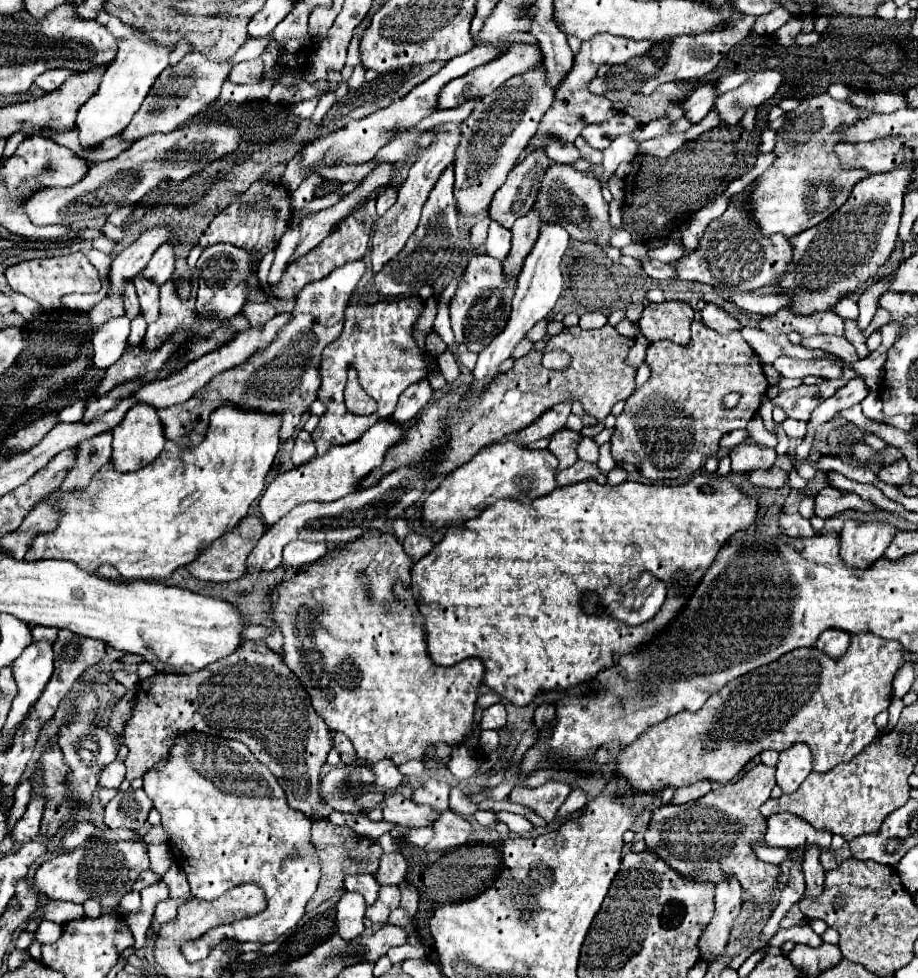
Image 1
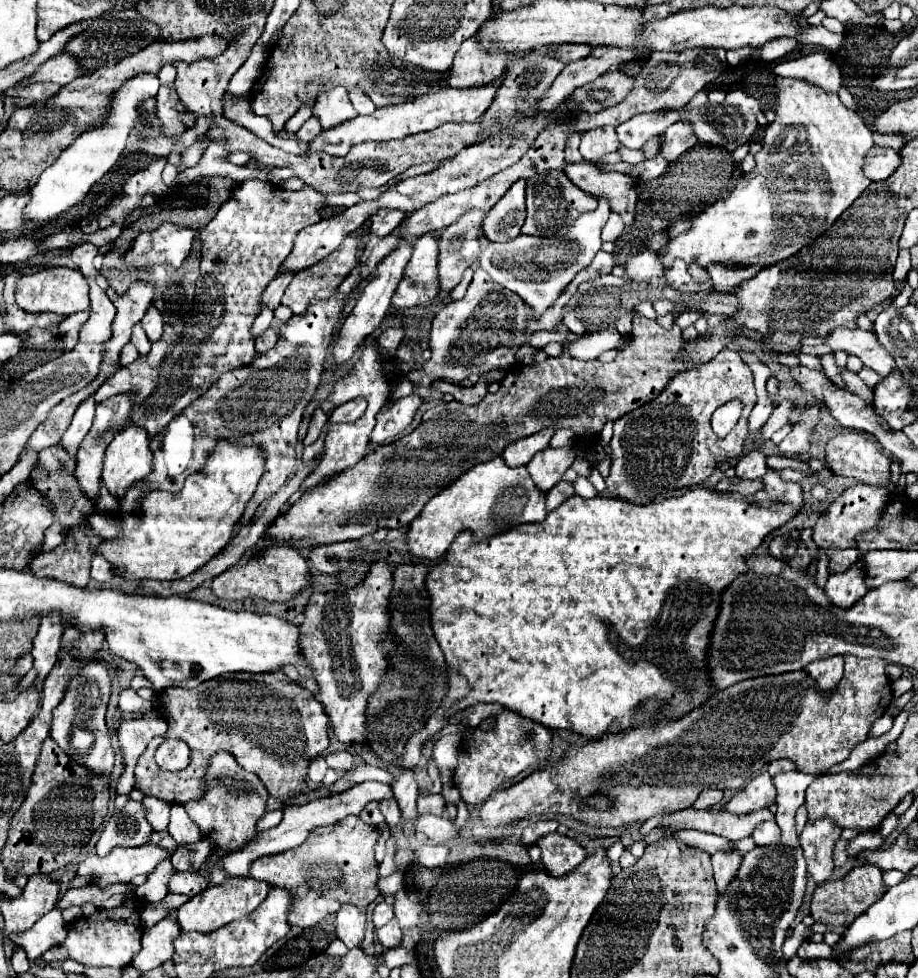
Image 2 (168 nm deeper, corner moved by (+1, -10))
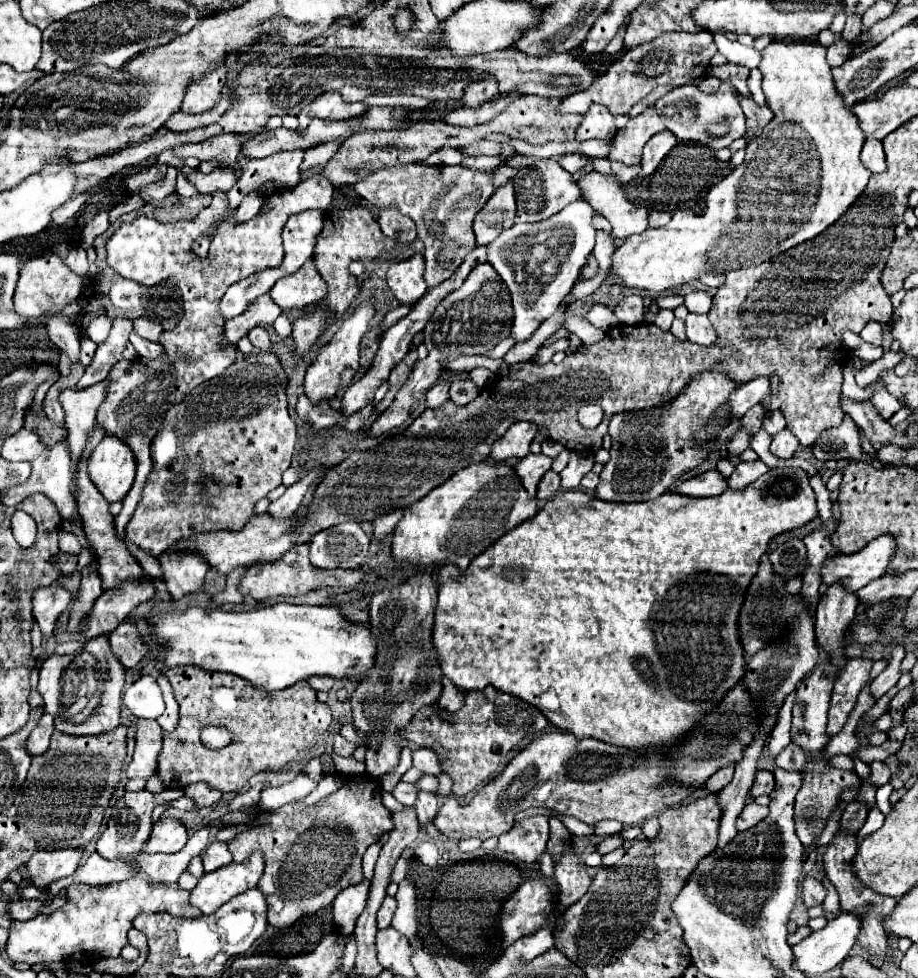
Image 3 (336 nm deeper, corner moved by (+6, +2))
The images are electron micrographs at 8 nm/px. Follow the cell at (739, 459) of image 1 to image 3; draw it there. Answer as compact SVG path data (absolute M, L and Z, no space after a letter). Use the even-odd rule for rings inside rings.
M760 459L756 461L744 461L738 463L734 473L728 479L728 487L730 489L746 489L748 485L752 485L760 475L764 475L770 467L766 463L762 463Z

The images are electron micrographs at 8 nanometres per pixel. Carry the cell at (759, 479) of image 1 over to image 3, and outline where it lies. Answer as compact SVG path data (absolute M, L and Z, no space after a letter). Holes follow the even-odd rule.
M710 469L706 473L700 473L684 483L680 483L676 487L676 493L686 495L686 497L714 497L714 495L724 493L726 489L728 489L726 479L716 469Z

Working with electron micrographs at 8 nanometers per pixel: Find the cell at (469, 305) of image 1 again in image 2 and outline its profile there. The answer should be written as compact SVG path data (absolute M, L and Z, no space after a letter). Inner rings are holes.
M599 251L593 257L591 265L585 271L581 271L575 277L575 281L571 281L567 291L559 295L557 303L551 309L547 309L543 317L535 317L535 311L531 309L531 305L519 301L519 295L491 281L491 277L483 269L477 269L471 285L467 287L467 293L461 299L447 303L435 315L431 337L429 337L431 359L427 365L423 365L417 371L417 379L425 385L431 385L435 379L447 379L451 383L461 383L469 375L479 375L493 367L509 369L511 365L515 365L515 351L525 343L527 335L533 331L541 331L541 329L545 331L557 329L563 323L563 307L577 293L579 285L611 273L613 265L615 265L615 253Z

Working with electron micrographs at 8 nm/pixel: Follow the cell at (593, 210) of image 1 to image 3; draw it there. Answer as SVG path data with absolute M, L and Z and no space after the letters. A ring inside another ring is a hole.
M538 159L532 167L520 169L514 179L514 189L516 189L516 223L526 223L526 221L544 221L558 211L562 211L566 205L576 201L580 197L578 185L572 181L572 175L566 173L556 159Z

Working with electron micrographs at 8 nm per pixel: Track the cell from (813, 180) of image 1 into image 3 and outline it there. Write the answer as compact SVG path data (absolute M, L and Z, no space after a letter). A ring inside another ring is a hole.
M772 41L766 49L762 49L758 69L764 75L762 89L768 107L774 111L774 119L756 139L748 143L742 167L738 165L726 179L710 189L704 209L680 209L668 225L658 229L650 227L638 235L636 241L634 235L628 237L612 255L612 283L632 289L646 289L658 295L672 287L692 283L704 273L728 273L730 269L770 261L778 253L818 237L864 193L870 179L870 171L860 161L864 133L858 127L854 113L842 103L842 97L834 89L830 65L826 63L826 47L810 41Z

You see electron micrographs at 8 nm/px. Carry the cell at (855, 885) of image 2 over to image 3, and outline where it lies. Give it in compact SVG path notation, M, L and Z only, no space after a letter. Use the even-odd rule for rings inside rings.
M806 877L804 883L802 883L802 901L806 907L814 907L814 905L820 905L826 897L826 889L822 885L820 879L814 879L814 877Z

